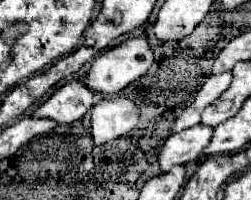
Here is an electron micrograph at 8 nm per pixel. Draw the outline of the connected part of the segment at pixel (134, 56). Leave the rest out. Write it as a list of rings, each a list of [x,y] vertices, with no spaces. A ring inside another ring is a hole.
[[[127,39],[93,61],[85,77],[85,85],[93,93],[115,95],[145,75],[153,61],[153,49],[147,39]]]

